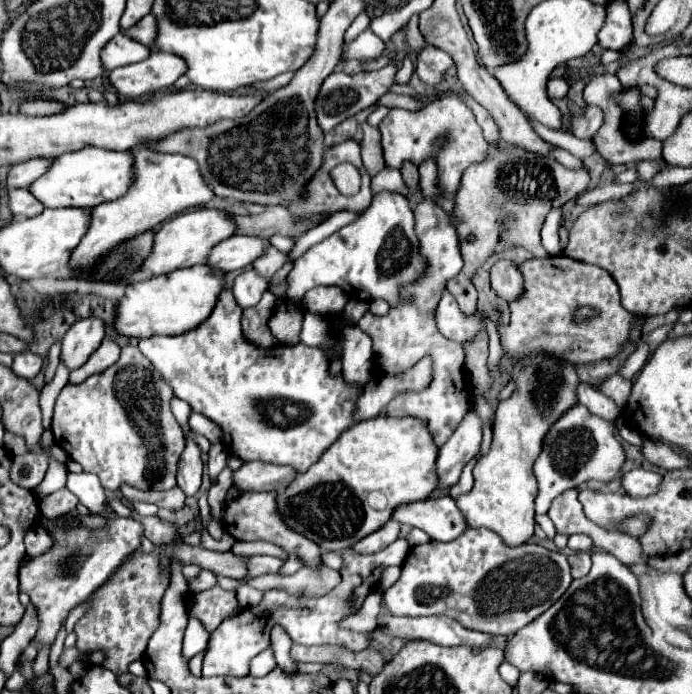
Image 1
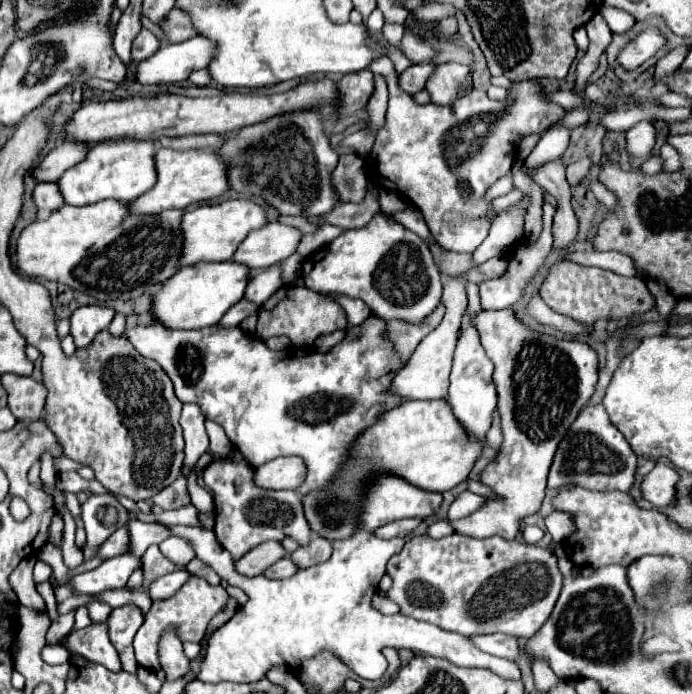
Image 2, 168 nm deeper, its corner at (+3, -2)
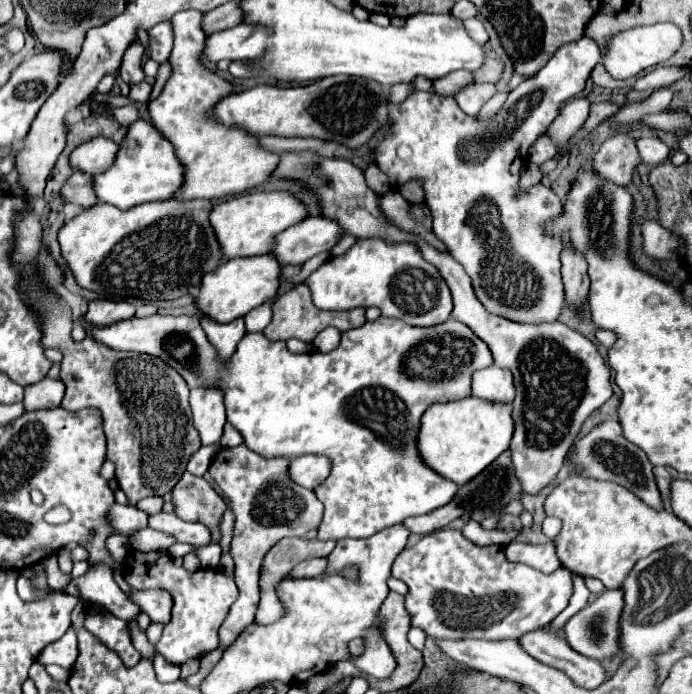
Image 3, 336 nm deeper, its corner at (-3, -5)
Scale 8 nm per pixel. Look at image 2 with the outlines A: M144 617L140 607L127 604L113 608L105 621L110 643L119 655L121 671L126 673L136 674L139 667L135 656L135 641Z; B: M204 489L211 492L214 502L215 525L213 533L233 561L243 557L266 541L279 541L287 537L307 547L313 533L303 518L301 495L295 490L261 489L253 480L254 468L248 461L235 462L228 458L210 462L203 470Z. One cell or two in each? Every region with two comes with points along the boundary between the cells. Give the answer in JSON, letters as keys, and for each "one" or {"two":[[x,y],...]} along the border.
{"A":"one","B":"one"}

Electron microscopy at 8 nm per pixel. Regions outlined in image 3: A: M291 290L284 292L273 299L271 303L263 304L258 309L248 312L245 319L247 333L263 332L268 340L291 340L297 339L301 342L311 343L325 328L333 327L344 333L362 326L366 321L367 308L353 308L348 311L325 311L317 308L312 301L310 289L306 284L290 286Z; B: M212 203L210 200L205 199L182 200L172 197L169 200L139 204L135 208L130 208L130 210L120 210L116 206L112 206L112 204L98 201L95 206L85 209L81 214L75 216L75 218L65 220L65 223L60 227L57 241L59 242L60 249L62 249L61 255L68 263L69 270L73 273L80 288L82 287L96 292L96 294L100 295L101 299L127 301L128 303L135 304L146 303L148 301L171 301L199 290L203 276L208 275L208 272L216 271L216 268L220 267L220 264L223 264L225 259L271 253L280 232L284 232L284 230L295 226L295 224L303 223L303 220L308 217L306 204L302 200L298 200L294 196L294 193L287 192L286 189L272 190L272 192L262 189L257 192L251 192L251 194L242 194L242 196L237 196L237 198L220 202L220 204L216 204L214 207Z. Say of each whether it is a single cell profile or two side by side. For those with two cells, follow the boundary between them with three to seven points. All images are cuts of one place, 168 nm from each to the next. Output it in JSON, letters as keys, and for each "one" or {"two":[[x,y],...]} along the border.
{"A":{"two":[[271,303],[270,321],[262,329],[263,331]]},"B":{"two":[[213,207],[208,216],[209,223],[214,228],[214,233],[219,241],[224,259]]}}

